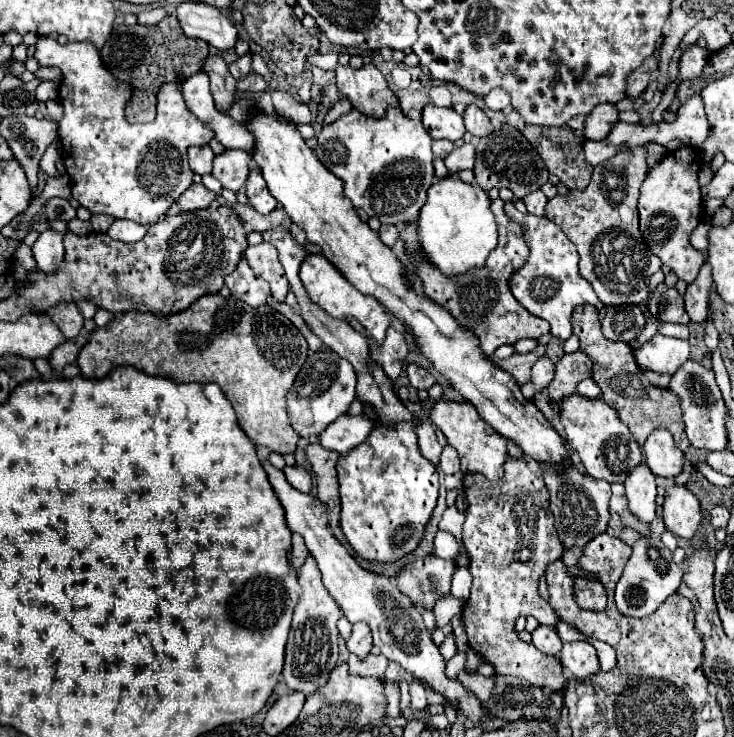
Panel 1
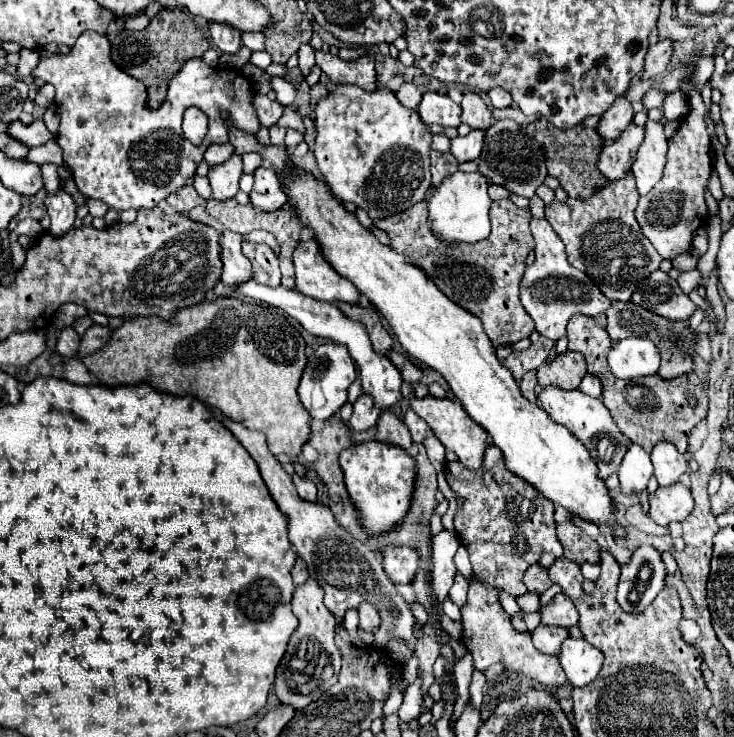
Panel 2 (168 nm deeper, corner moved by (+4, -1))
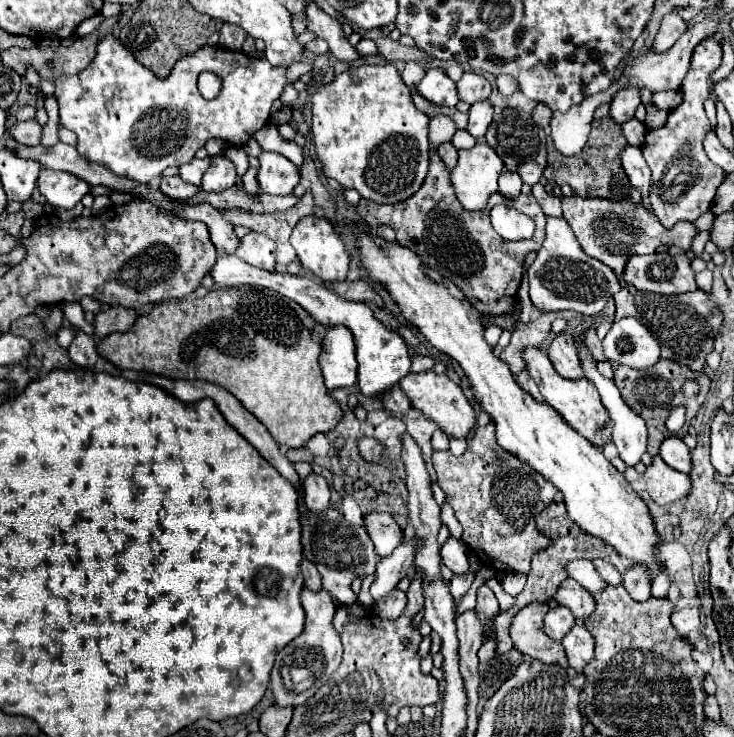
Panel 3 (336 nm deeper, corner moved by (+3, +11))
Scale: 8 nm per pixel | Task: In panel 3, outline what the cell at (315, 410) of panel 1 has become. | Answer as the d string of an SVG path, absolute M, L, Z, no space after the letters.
M345 326L329 328L321 342L319 368L325 378L327 392L337 388L351 388L357 380L355 342L353 334Z

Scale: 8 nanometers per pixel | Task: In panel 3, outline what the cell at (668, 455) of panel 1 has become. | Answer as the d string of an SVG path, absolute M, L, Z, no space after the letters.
M669 436L663 440L659 456L663 458L663 462L679 472L689 472L691 470L691 456L689 456L689 448L685 446L683 440Z

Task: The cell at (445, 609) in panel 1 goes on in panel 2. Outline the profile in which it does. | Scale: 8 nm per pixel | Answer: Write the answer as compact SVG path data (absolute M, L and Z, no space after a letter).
M440 532L432 536L432 588L436 588L436 596L440 596L440 602L446 598L458 572L454 566L454 554L458 546L458 536L452 532Z

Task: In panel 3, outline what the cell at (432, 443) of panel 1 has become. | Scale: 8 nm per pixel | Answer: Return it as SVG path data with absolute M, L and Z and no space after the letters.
M399 386L389 390L385 396L381 396L381 400L383 400L383 406L395 416L403 416L409 410L413 410L413 406L409 404L409 398L405 396L405 392Z

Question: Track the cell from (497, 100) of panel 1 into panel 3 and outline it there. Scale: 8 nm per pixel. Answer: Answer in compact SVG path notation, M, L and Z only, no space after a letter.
M499 74L497 76L497 88L503 96L511 96L519 86L517 86L517 80L513 80L513 76L507 76L507 74Z

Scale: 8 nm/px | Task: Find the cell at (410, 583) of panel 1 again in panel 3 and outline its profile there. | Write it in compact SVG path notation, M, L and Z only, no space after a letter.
M373 512L373 514L365 516L365 524L367 524L367 532L375 544L375 552L381 558L389 556L393 552L393 548L397 548L397 544L401 544L401 540L403 540L403 530L393 520L393 516L389 516L387 512Z

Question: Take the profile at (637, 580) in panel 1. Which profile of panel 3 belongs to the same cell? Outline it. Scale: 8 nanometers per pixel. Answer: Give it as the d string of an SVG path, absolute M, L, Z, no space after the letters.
M635 564L623 574L623 586L629 596L637 602L643 602L651 596L651 576L647 574L645 564Z

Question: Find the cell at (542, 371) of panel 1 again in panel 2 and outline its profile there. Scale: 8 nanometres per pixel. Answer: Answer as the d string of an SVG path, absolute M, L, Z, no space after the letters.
M526 372L524 378L518 382L520 386L520 392L524 394L526 400L530 402L536 402L536 388L538 388L538 382L536 382L536 372Z

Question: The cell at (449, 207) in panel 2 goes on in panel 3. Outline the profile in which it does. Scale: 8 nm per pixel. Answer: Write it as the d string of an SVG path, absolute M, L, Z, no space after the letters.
M487 144L459 150L459 162L451 170L451 184L461 206L467 212L481 212L489 196L497 192L497 178L503 170L501 158Z

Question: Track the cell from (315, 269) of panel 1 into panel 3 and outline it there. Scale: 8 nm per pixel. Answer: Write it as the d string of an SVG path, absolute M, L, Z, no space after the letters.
M305 216L297 226L293 228L291 234L291 244L297 252L297 258L301 260L301 266L309 270L313 276L317 276L323 282L339 282L347 278L349 272L349 254L339 240L339 234L335 232L333 224L325 218L315 218L315 216Z

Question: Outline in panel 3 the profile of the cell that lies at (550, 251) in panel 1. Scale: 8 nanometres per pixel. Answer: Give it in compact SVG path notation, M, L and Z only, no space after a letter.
M547 218L547 236L537 252L535 264L527 270L529 280L529 296L533 306L539 312L559 312L559 310L575 310L585 316L595 316L603 310L607 298L621 290L621 284L613 270L599 260L591 260L585 256L573 230L563 218Z

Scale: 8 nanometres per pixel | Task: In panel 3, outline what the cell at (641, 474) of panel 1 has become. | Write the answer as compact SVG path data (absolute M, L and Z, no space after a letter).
M583 346L579 350L579 358L583 362L585 376L599 390L601 400L613 420L613 444L617 446L621 460L627 466L635 466L637 462L641 462L641 456L647 450L647 426L643 418L637 416L631 408L627 408L613 380L603 378L595 370L595 360L589 356L589 352Z

